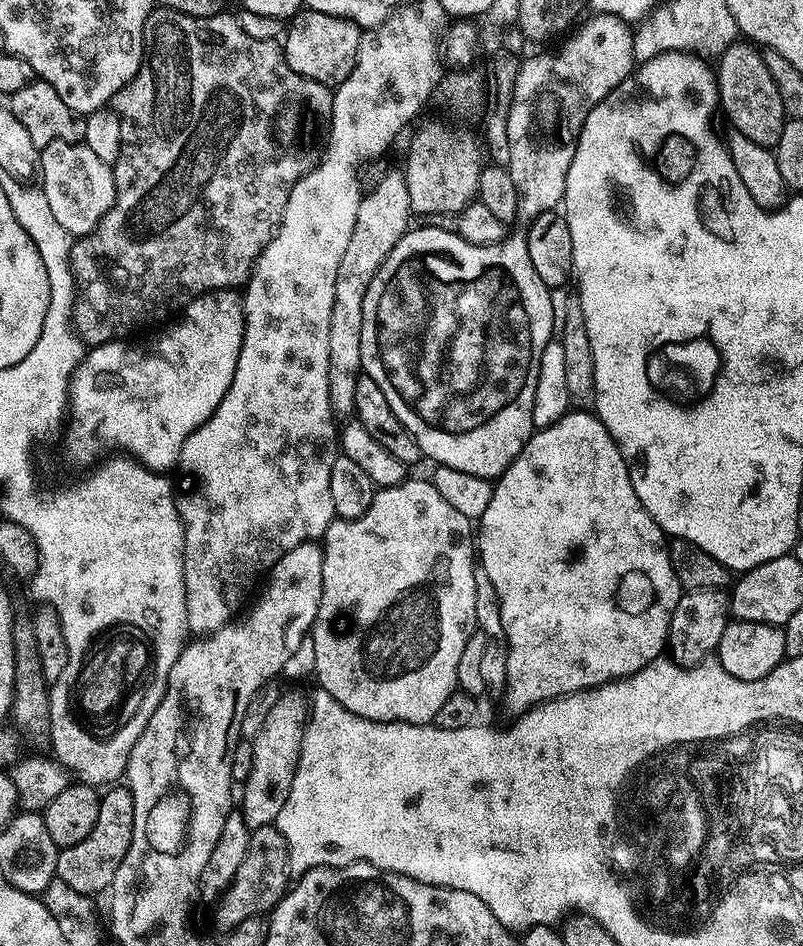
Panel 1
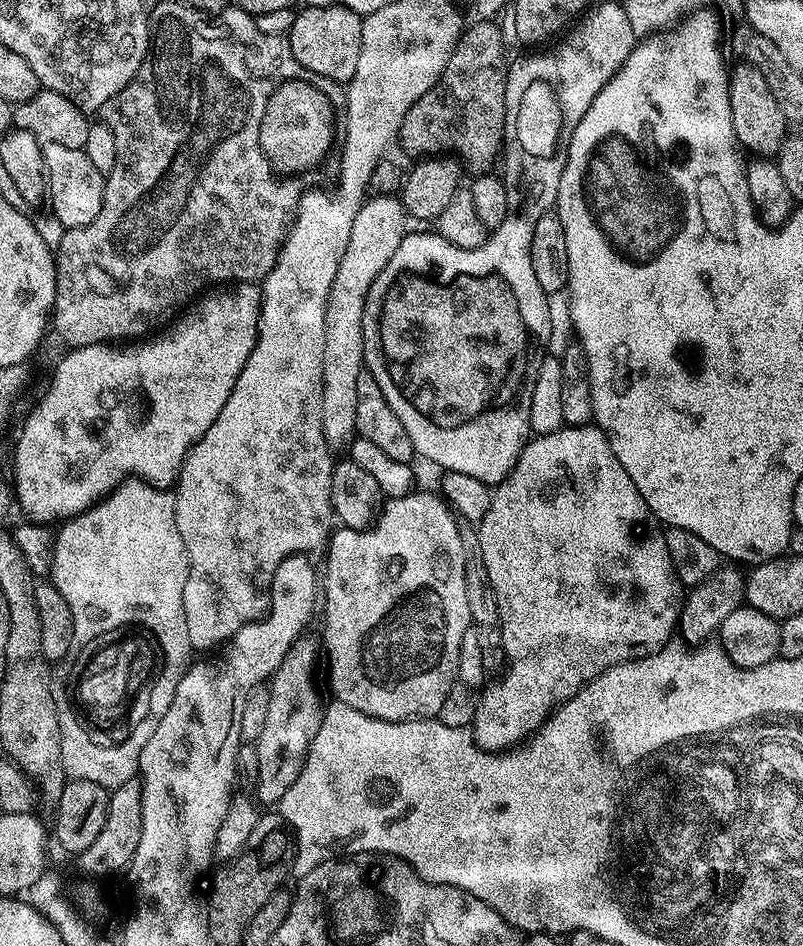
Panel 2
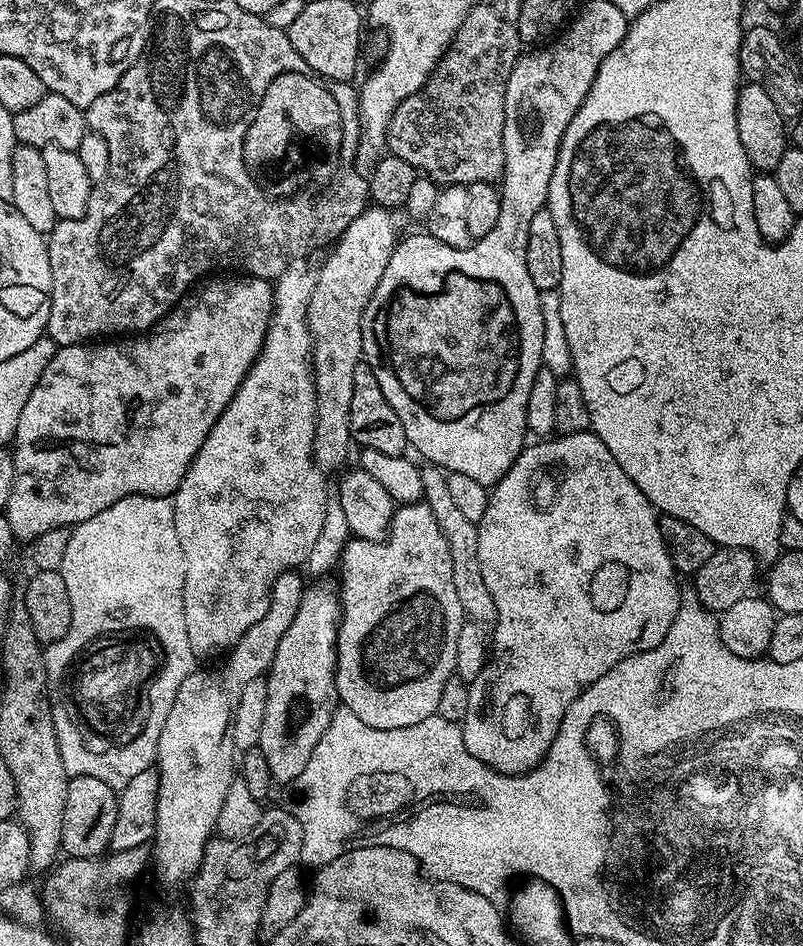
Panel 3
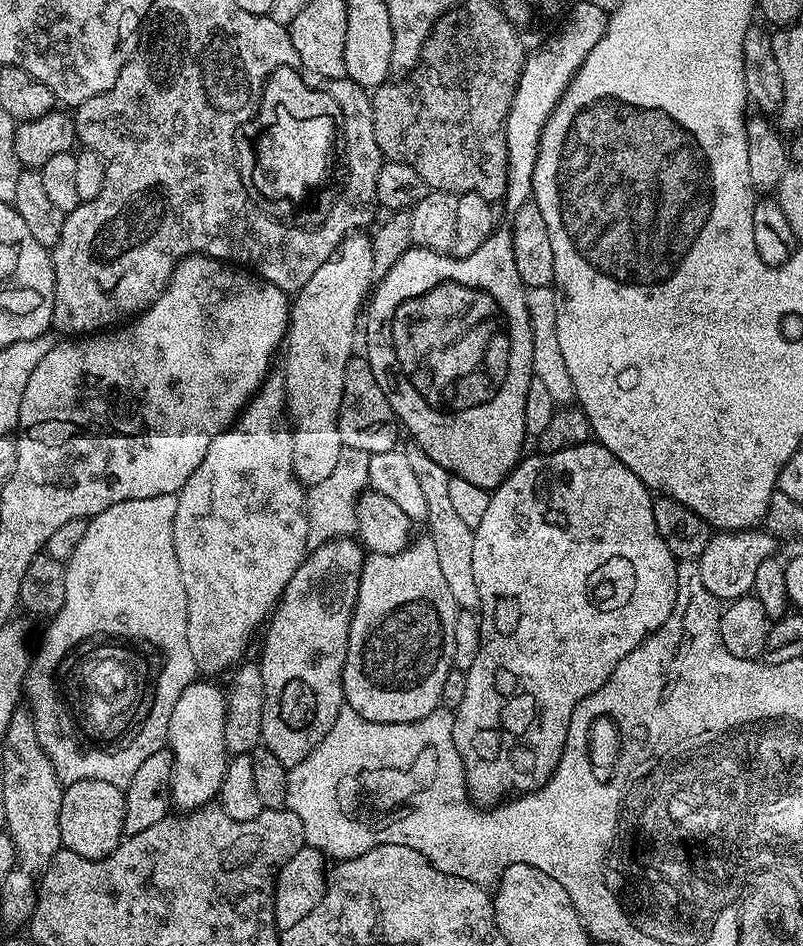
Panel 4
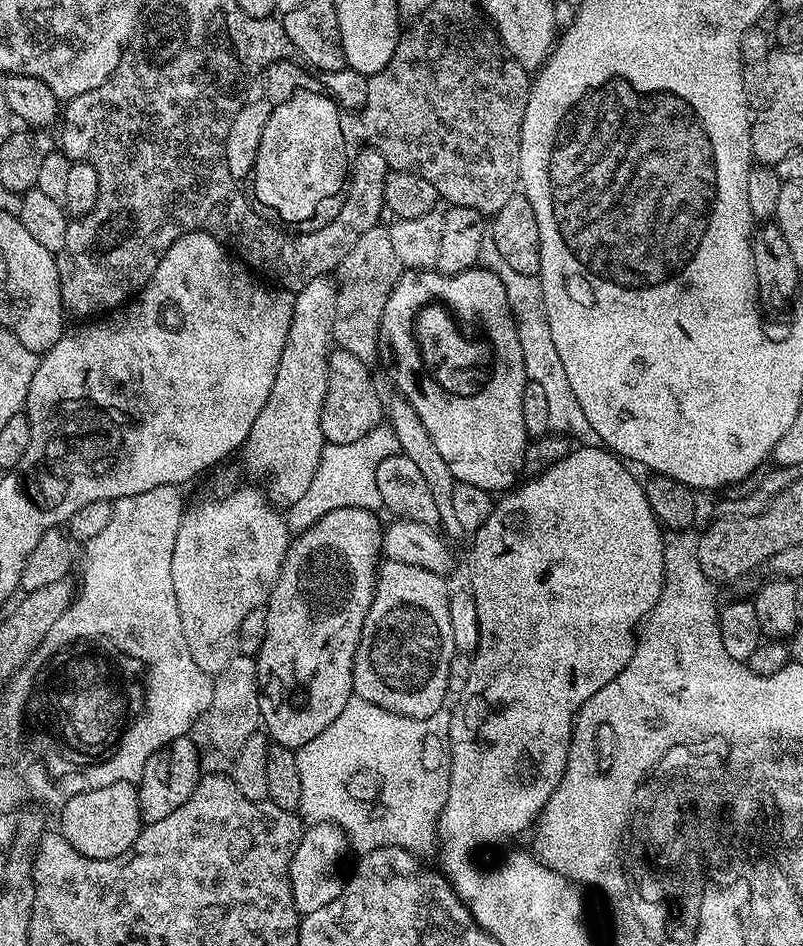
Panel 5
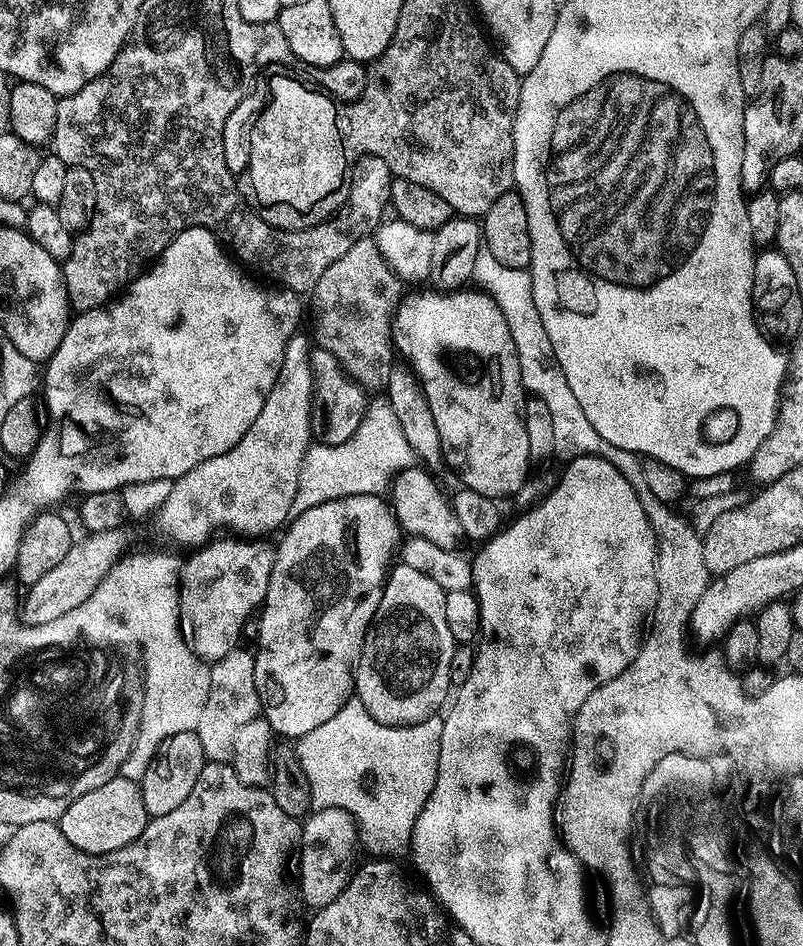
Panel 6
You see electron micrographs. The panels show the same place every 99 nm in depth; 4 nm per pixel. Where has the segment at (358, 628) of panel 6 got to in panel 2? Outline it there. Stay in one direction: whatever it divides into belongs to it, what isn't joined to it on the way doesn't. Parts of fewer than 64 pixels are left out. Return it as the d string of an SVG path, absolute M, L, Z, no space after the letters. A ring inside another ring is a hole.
M300 650L288 653L287 658L278 666L270 681L270 710L266 710L266 726L254 743L258 754L258 782L254 796L261 805L279 805L280 800L294 786L302 770L310 742L318 734L318 726L324 717L325 705L320 704L316 684L312 681L312 660L303 656Z

